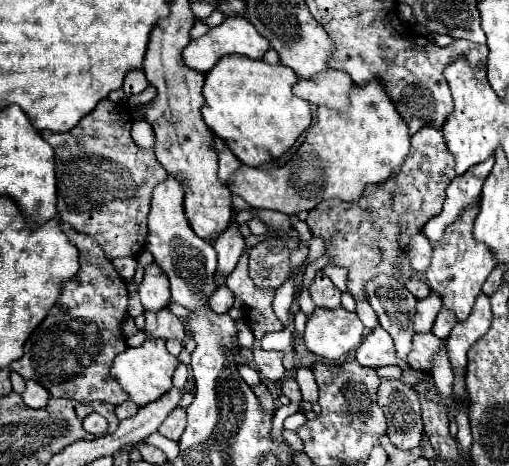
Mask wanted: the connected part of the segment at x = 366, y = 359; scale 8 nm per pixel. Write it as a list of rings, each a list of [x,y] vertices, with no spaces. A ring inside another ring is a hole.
[[[373,328],[361,342],[361,346],[355,352],[355,358],[361,366],[367,368],[379,368],[379,366],[389,366],[397,364],[395,348],[391,336],[381,328]]]

